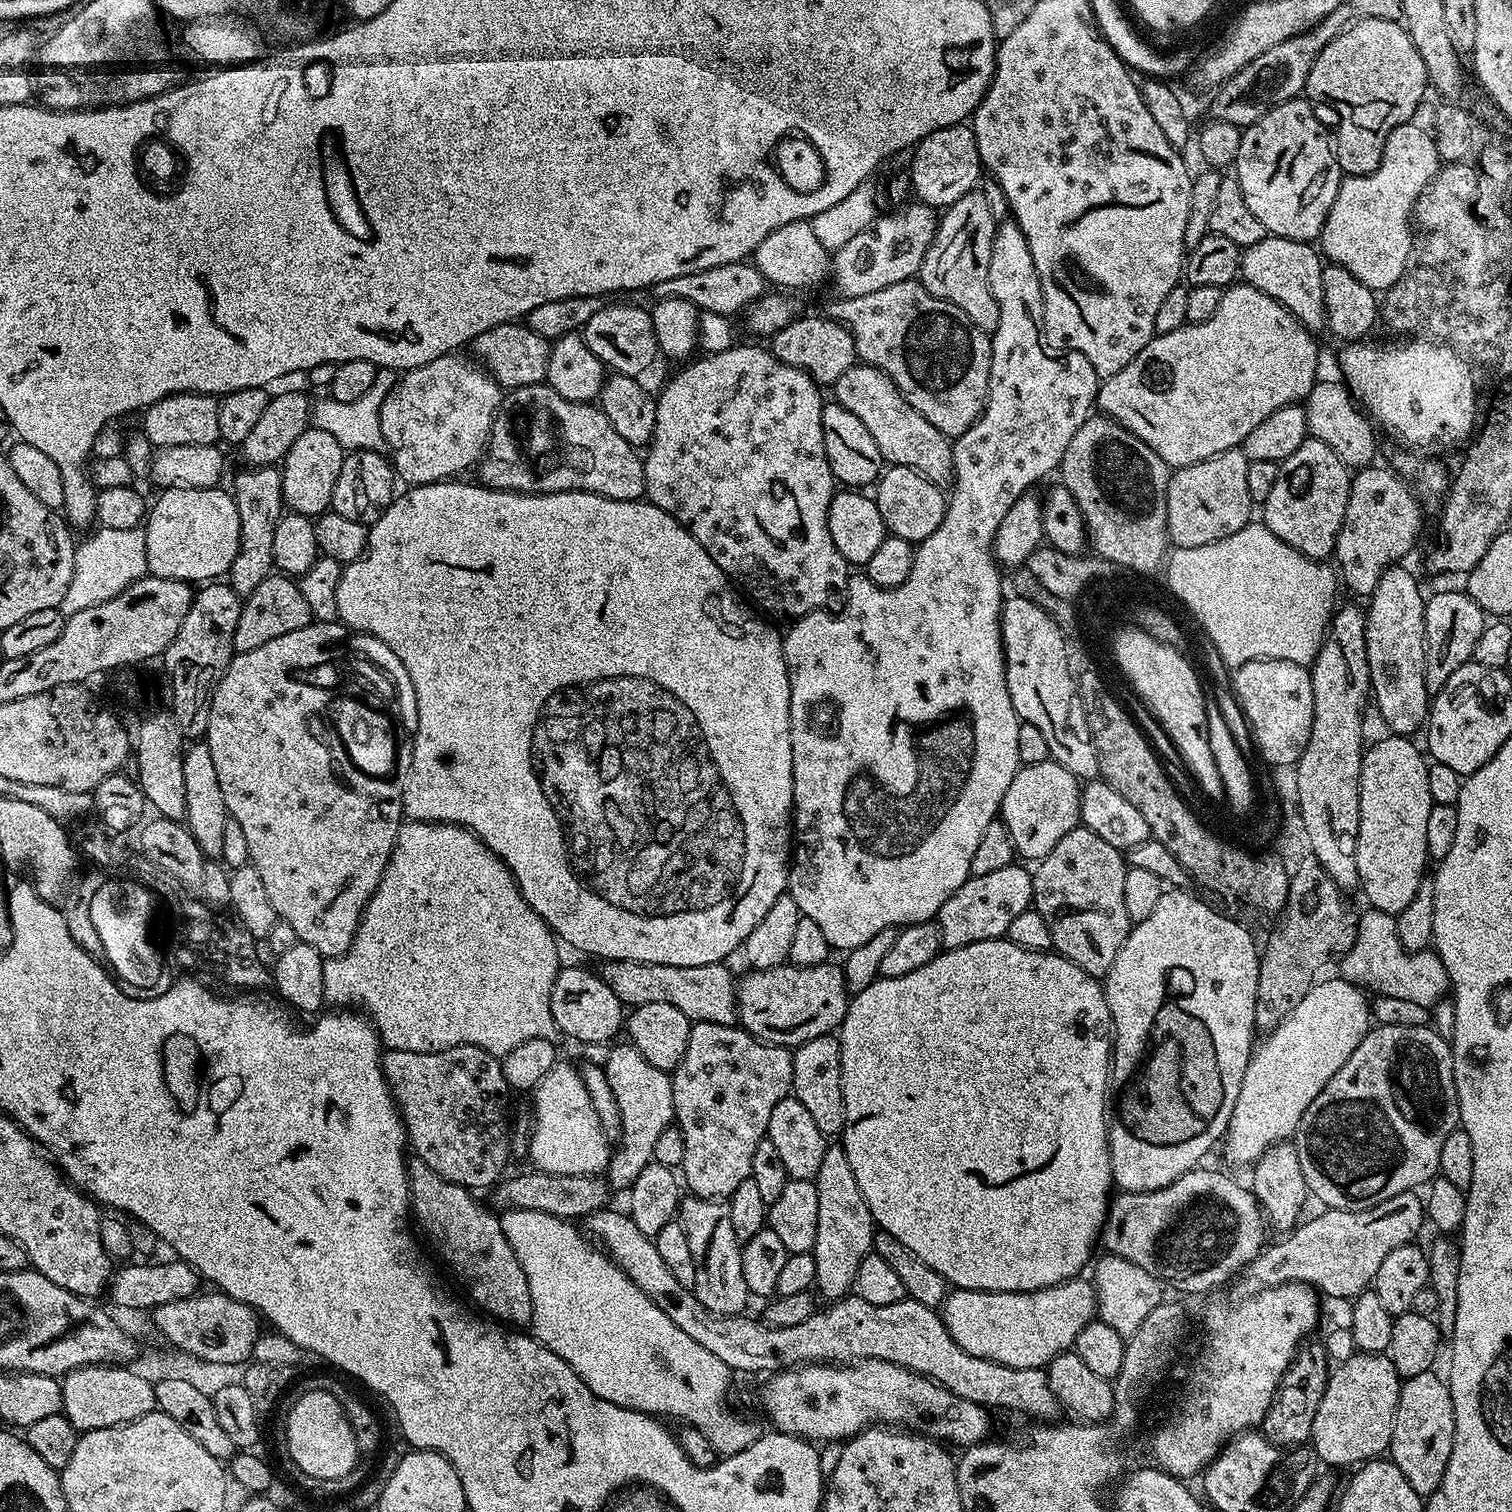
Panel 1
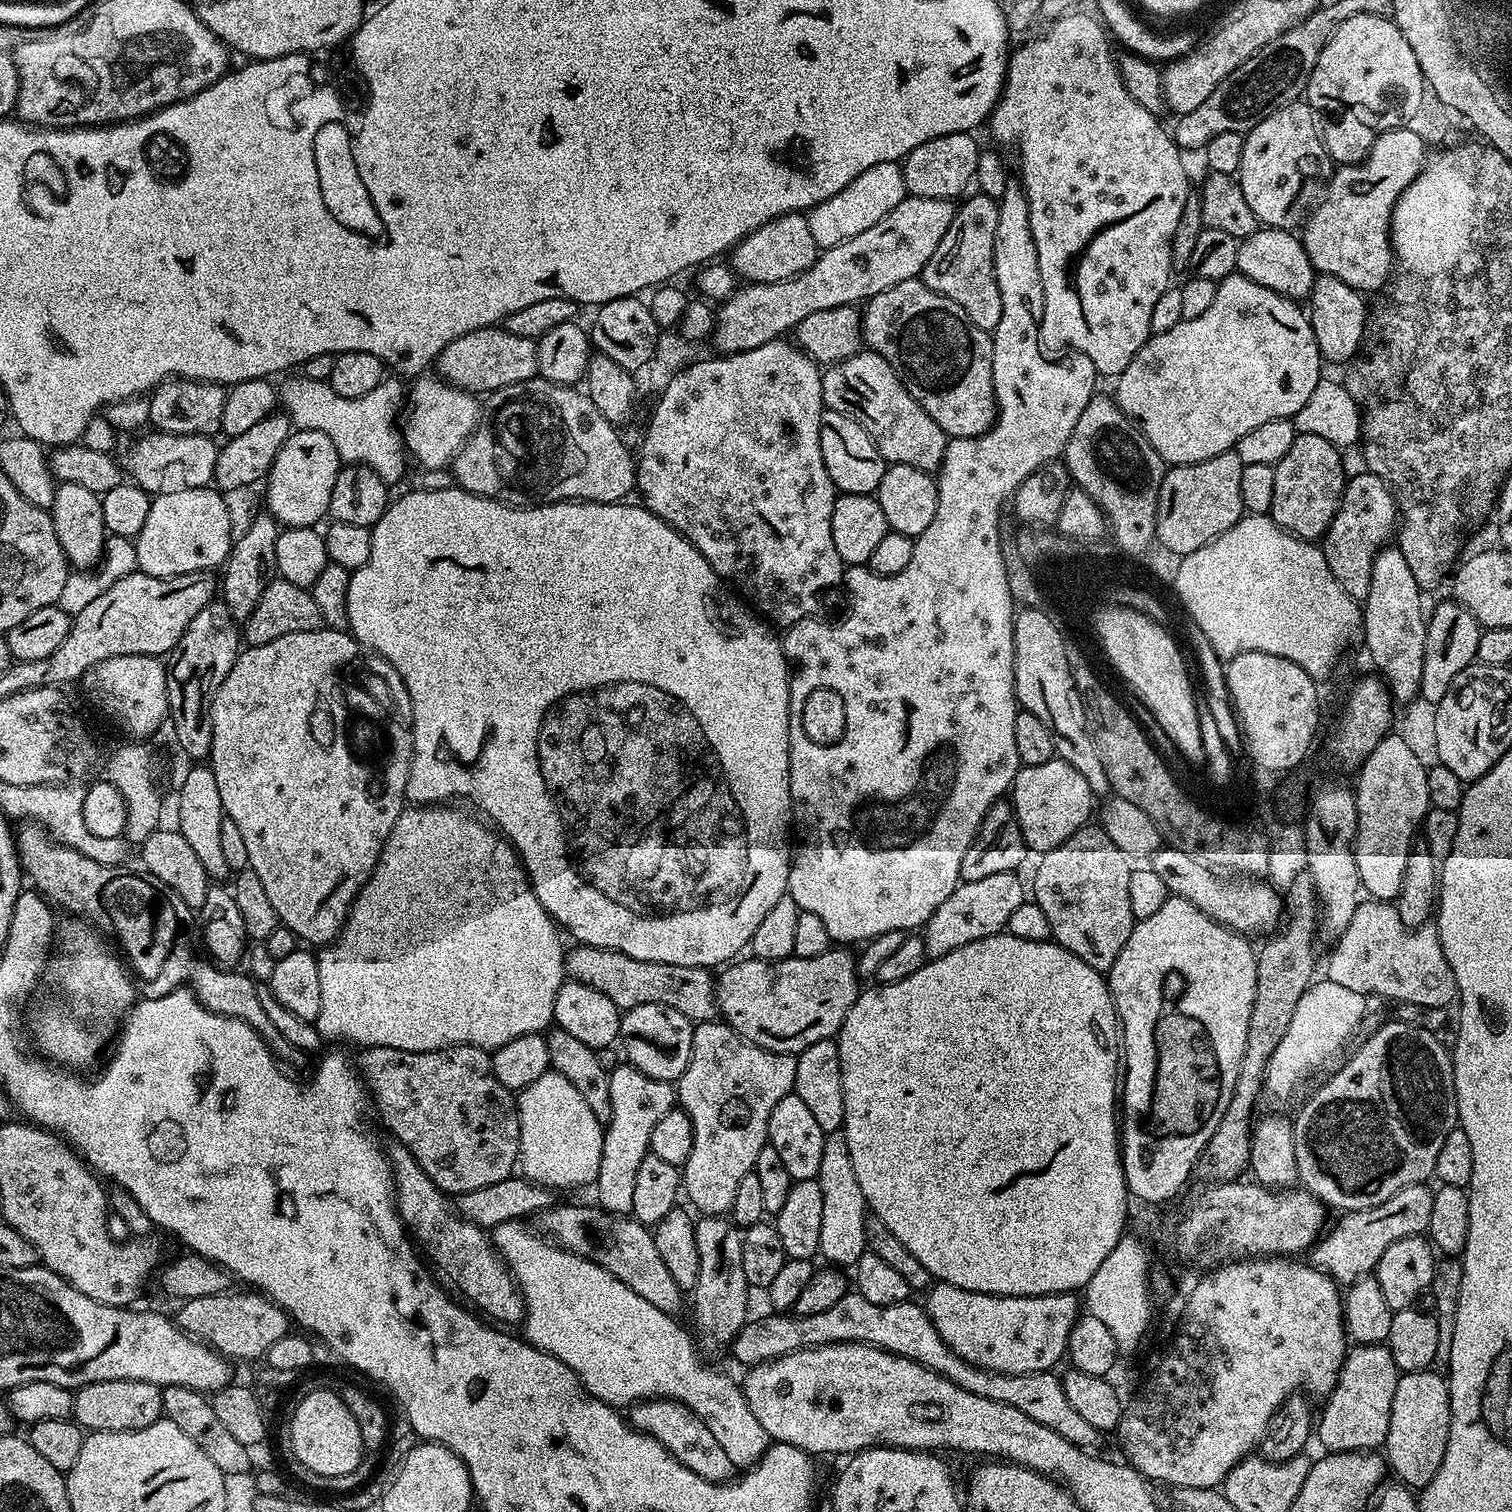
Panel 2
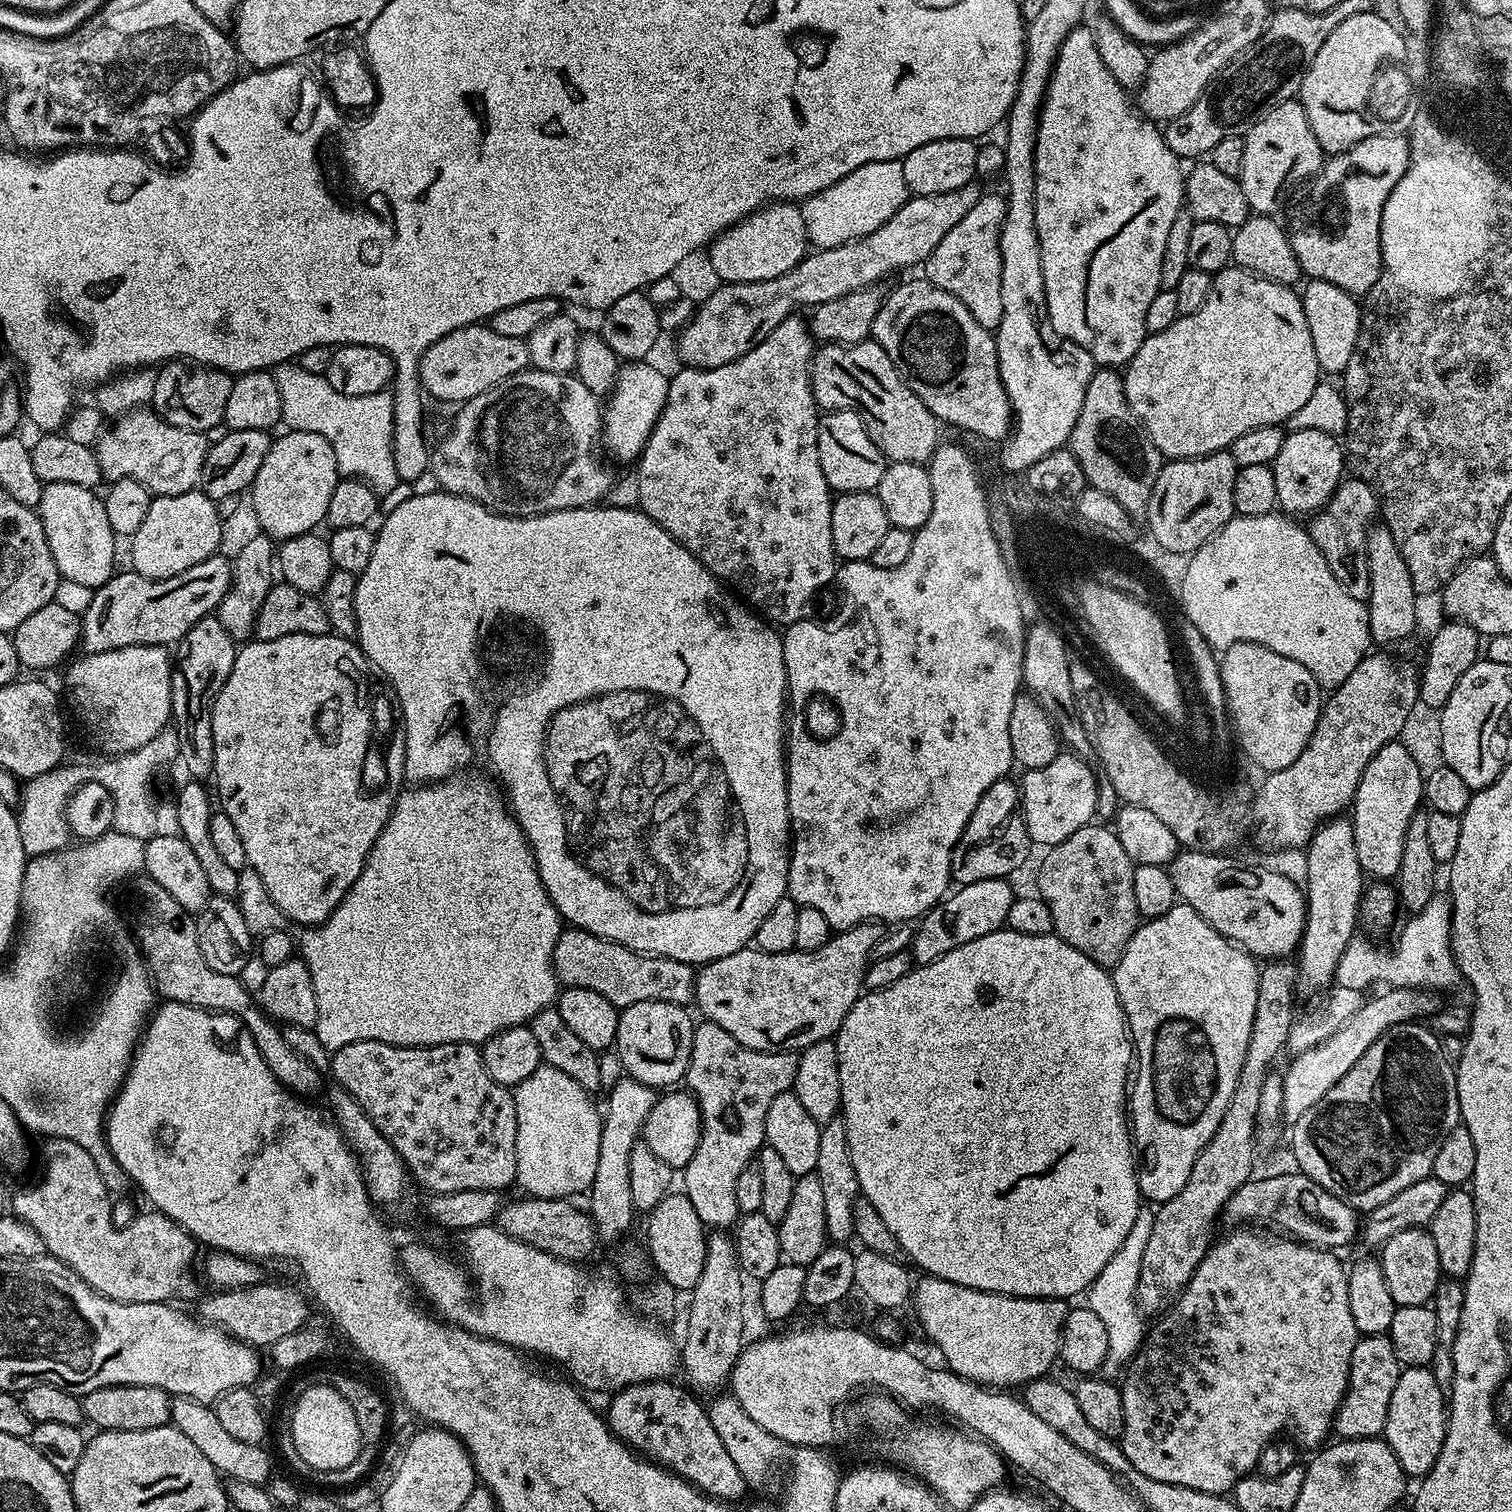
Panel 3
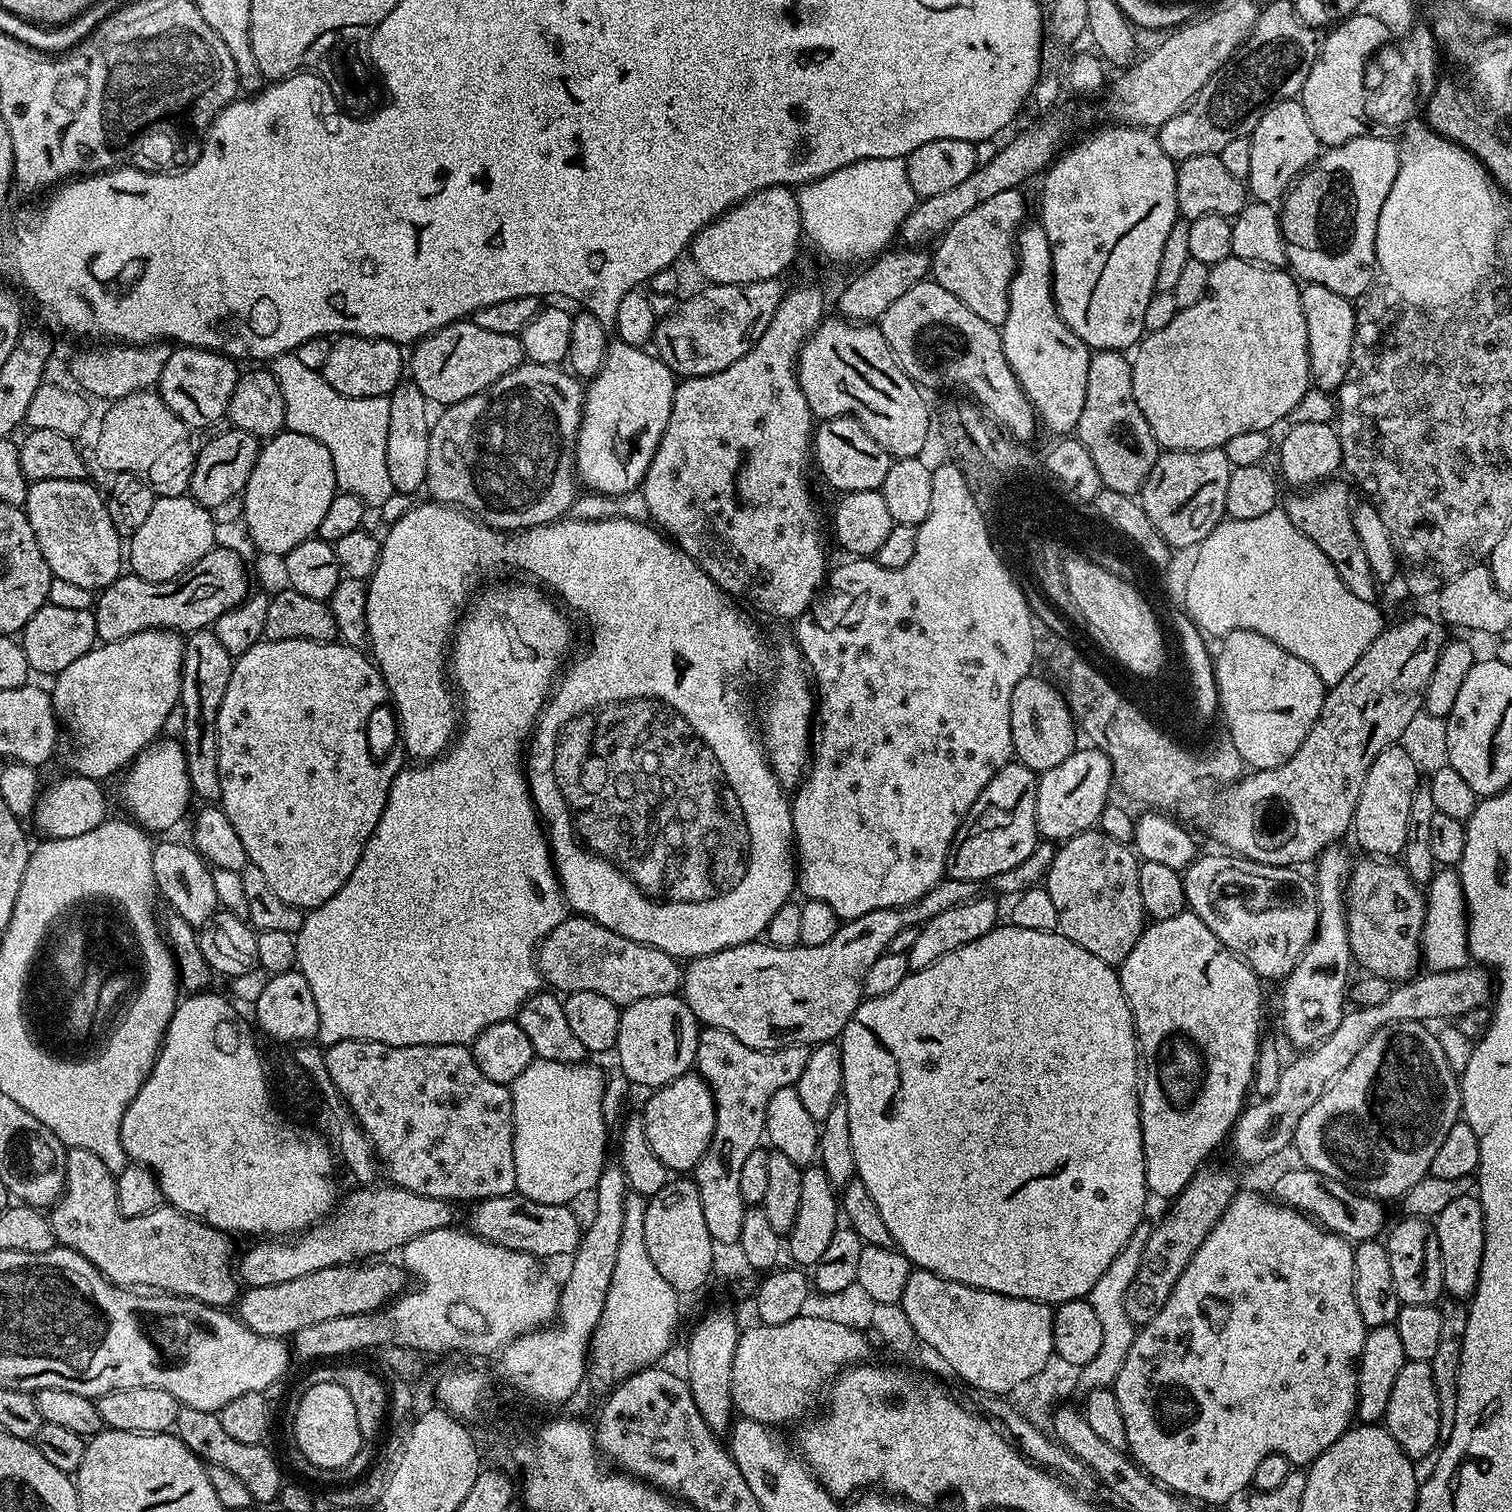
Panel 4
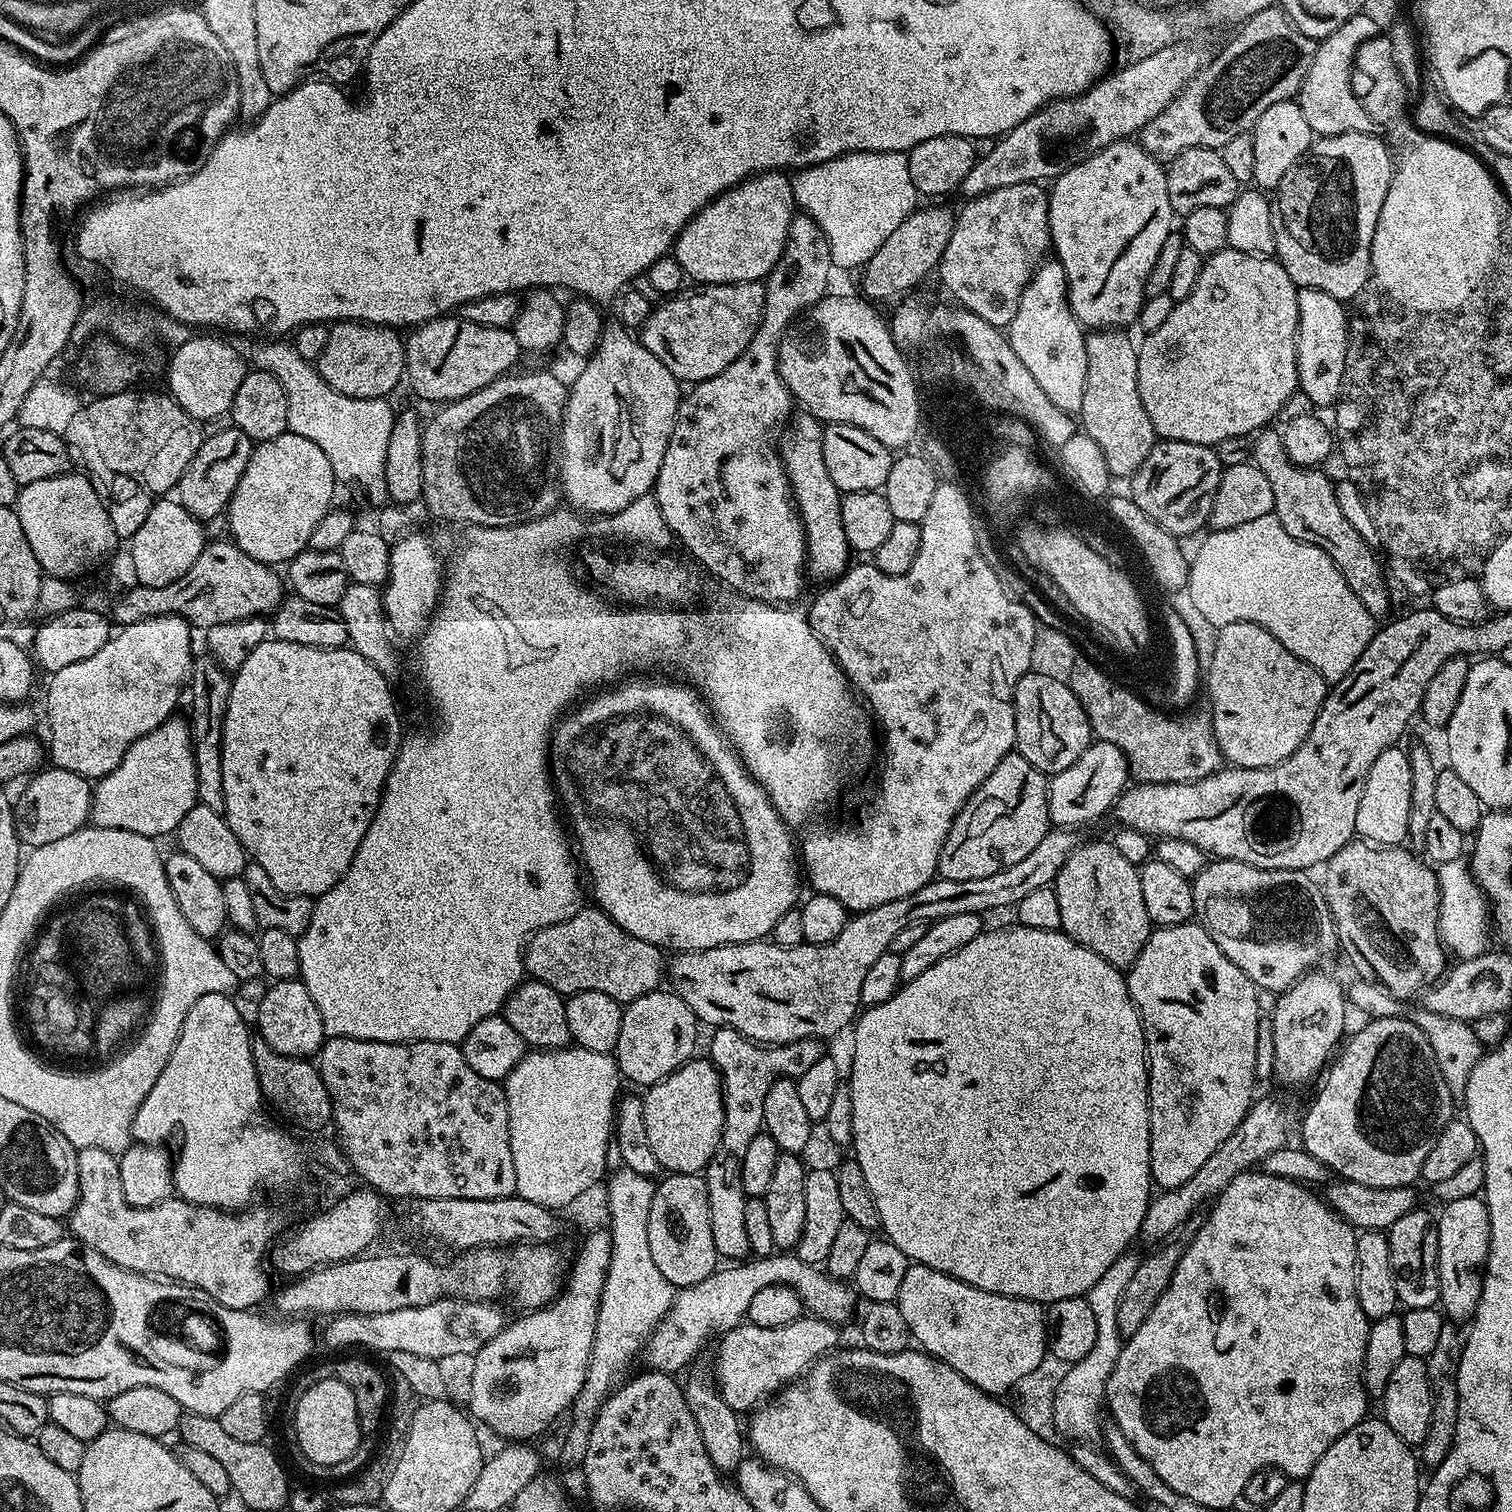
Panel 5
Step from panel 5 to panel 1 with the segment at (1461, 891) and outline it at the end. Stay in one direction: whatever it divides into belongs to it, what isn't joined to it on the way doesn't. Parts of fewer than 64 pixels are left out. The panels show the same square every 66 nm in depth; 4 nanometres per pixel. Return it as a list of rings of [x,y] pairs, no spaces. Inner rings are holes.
[[[1373,908],[1366,910],[1357,919],[1354,944],[1339,961],[1341,979],[1361,989],[1372,990],[1371,993],[1377,995],[1400,998],[1431,1008],[1445,993],[1449,993],[1451,987],[1448,971],[1440,956],[1432,950],[1412,953],[1405,951],[1398,942],[1395,917]]]

